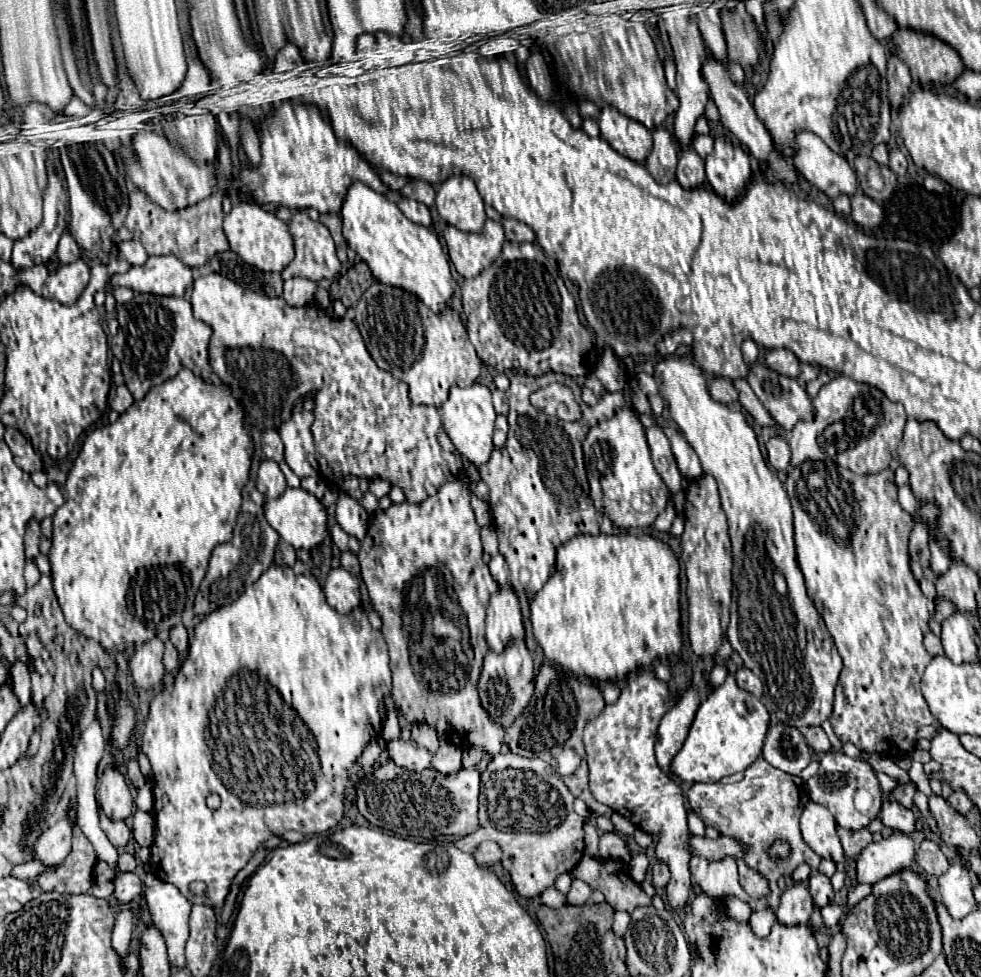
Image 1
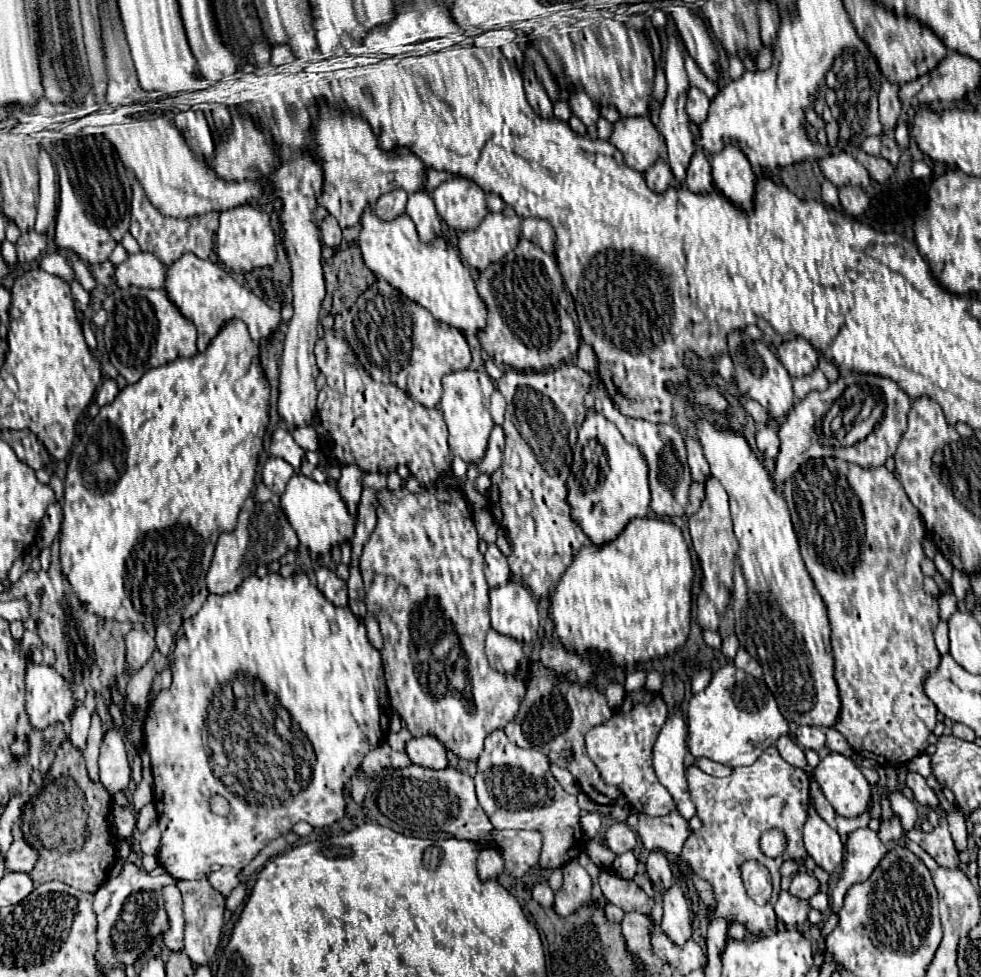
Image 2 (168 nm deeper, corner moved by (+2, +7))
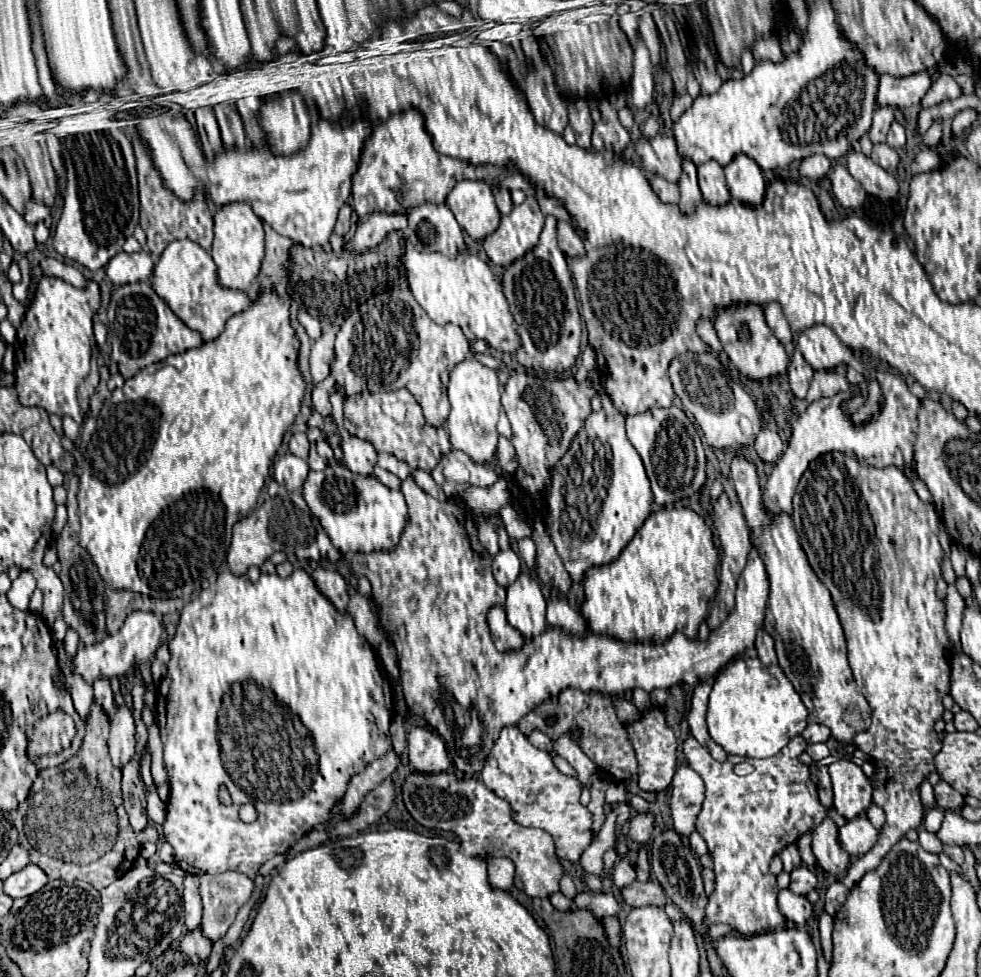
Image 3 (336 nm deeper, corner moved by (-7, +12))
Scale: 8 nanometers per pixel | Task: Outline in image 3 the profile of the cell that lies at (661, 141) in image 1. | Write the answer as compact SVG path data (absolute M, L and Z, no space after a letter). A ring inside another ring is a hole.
M654 176L654 178L650 180L650 184L652 184L654 192L658 194L658 198L660 198L662 202L666 202L666 204L676 204L676 202L678 202L678 198L680 198L678 184L666 182L666 180L660 178L660 176Z

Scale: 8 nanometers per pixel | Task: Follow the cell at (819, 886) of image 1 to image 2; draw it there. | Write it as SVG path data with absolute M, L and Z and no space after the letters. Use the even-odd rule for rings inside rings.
M799 871L793 877L789 891L791 891L791 895L795 895L799 899L811 899L819 891L819 881L817 881L817 877L813 873Z

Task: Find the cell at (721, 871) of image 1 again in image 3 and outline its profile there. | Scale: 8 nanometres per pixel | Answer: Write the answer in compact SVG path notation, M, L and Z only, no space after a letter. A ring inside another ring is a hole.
M692 734L682 744L684 756L688 766L700 774L700 778L706 784L706 800L702 804L702 812L696 820L696 830L698 834L706 840L710 856L714 860L714 874L716 874L716 890L710 896L708 908L706 908L706 922L716 924L728 924L732 930L744 934L744 936L754 936L762 932L770 932L784 924L784 916L780 914L776 906L776 896L778 896L778 886L776 886L776 876L770 874L768 862L772 856L776 856L786 844L792 844L800 838L802 834L812 830L816 822L820 824L826 818L826 808L820 804L818 794L816 794L816 784L810 778L810 770L806 764L798 760L798 756L806 750L806 740L802 736L796 736L788 742L786 748L782 748L776 756L772 758L742 758L742 756L728 756L726 762L714 760L704 746L696 742ZM736 762L750 762L754 766L754 772L748 776L738 776L734 774L732 766Z

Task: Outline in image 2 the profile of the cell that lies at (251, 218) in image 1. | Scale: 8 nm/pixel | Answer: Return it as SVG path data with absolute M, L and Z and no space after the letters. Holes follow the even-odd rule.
M239 205L227 209L219 217L219 229L215 237L219 259L235 273L245 273L255 267L269 267L277 259L277 239L271 223L271 215L257 205Z

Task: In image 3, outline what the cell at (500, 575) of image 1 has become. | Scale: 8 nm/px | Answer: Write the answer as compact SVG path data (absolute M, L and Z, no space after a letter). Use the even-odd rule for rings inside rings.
M506 550L506 552L498 552L494 556L494 564L492 564L492 572L494 572L494 578L500 586L508 586L512 584L518 574L520 574L520 558L516 552L512 550Z

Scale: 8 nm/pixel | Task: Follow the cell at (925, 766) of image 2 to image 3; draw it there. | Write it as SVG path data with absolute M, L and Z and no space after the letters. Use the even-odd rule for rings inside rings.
M927 779L924 780L924 784L920 786L920 798L922 803L926 804L928 808L934 808L934 806L936 806L933 786Z

